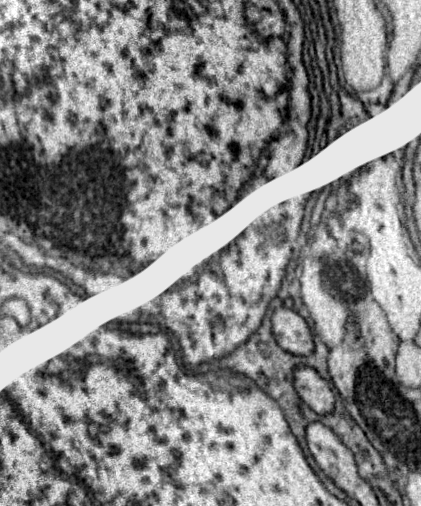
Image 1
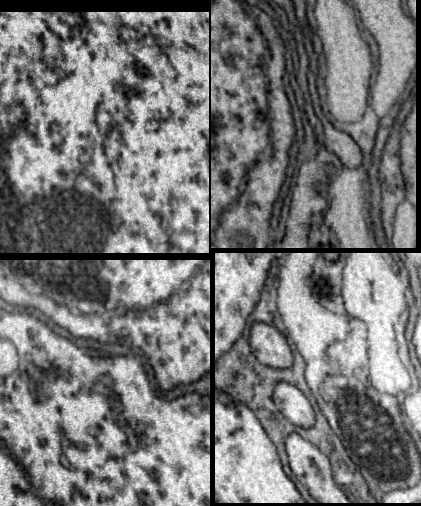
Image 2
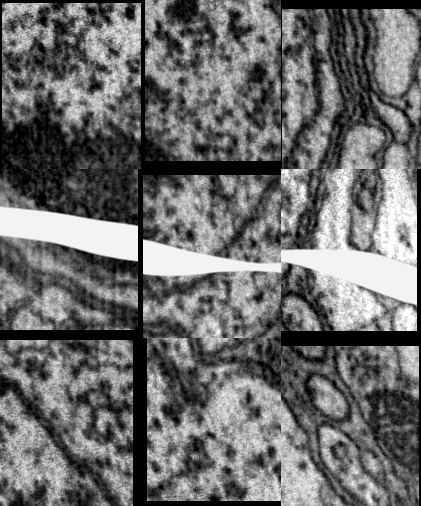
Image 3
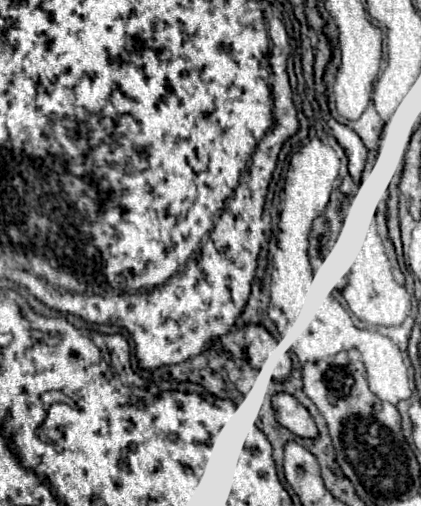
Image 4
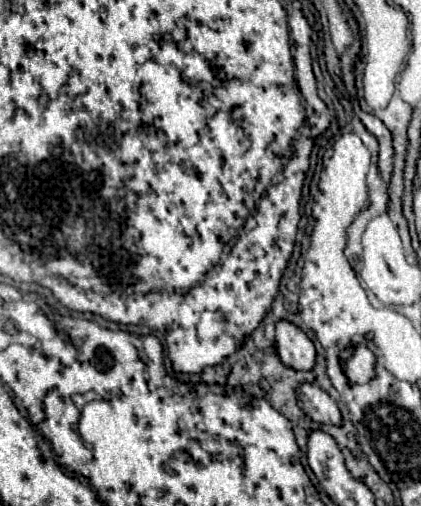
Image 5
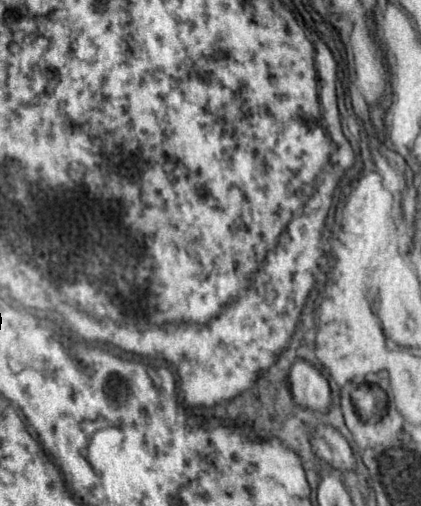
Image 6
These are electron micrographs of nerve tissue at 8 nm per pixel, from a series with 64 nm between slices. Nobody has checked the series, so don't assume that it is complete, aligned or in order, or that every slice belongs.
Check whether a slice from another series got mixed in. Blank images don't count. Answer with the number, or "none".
none

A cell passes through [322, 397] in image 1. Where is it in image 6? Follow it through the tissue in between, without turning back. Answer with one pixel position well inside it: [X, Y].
[329, 446]

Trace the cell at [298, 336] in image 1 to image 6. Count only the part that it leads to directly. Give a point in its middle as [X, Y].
[311, 391]

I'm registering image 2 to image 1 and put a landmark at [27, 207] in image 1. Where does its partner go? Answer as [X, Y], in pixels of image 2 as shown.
[5, 243]

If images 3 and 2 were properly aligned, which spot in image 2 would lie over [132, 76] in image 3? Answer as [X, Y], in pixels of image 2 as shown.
[88, 131]

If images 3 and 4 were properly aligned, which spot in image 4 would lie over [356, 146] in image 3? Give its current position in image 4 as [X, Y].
[305, 169]

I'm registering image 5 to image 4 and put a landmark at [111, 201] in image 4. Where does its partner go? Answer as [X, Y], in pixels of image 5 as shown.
[141, 201]

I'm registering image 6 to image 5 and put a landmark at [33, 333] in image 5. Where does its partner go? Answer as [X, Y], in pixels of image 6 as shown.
[47, 358]

